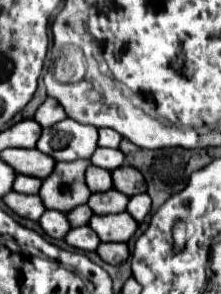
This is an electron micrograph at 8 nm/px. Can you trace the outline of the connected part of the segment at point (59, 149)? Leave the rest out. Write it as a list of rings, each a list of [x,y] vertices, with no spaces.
[[[62,120],[52,128],[44,128],[36,148],[56,162],[72,162],[78,158],[88,160],[98,148],[98,130],[76,120]]]

